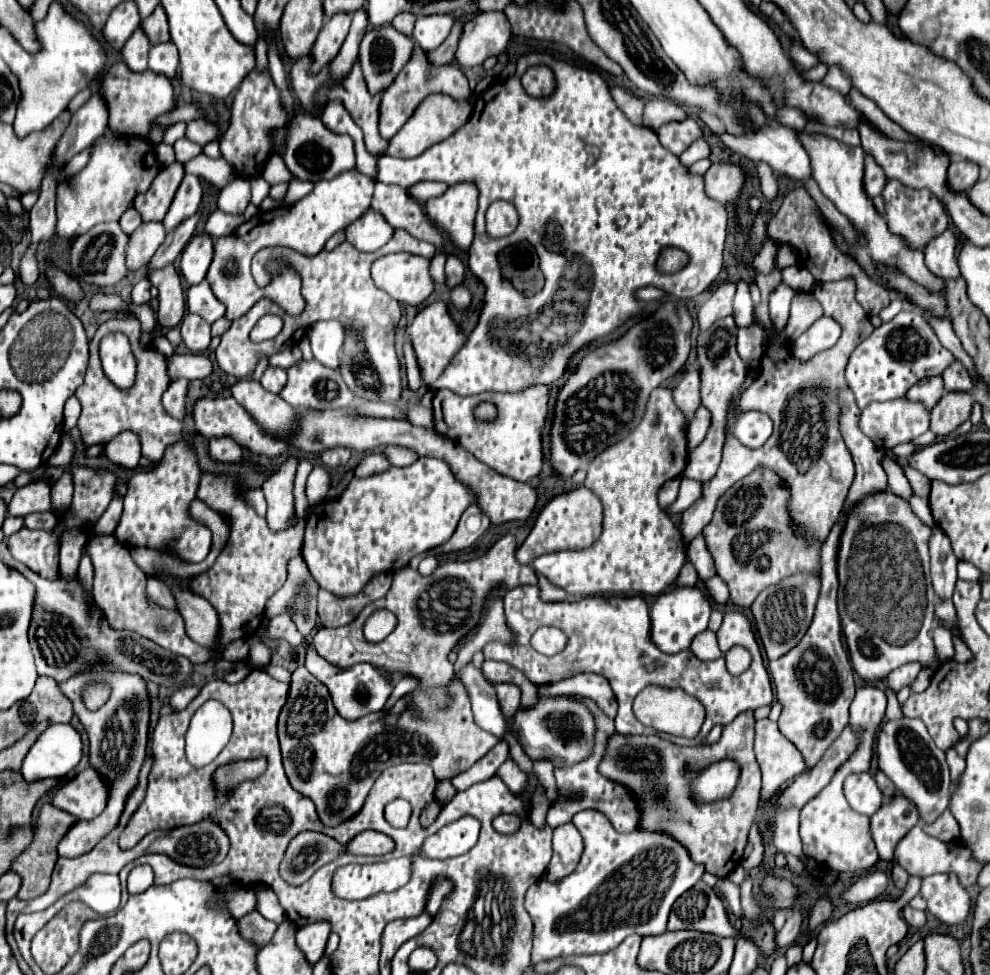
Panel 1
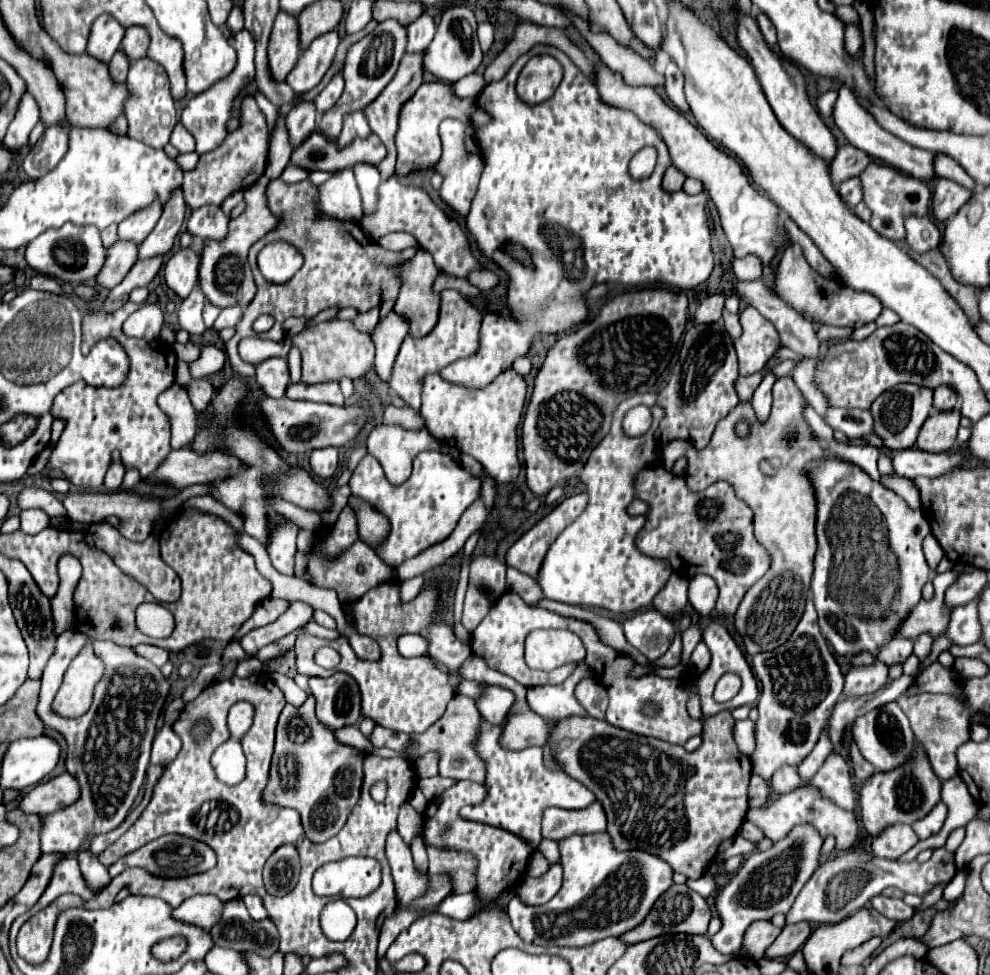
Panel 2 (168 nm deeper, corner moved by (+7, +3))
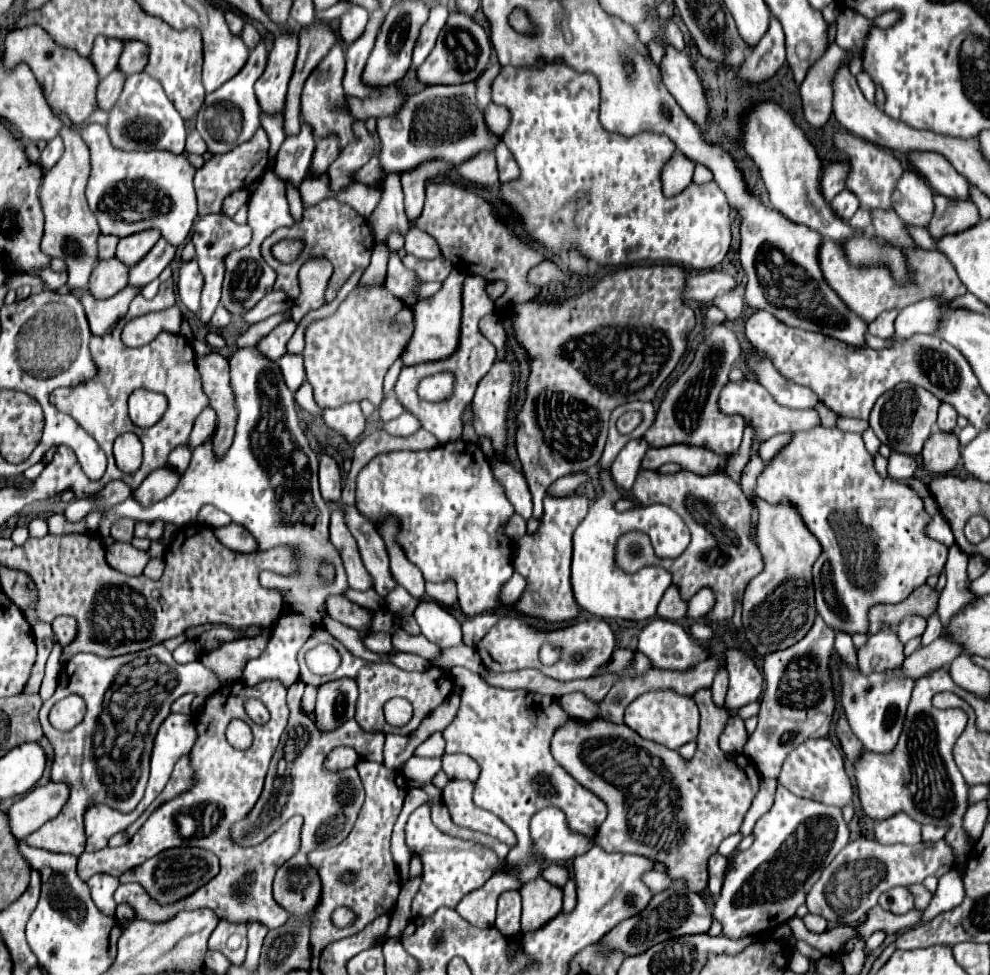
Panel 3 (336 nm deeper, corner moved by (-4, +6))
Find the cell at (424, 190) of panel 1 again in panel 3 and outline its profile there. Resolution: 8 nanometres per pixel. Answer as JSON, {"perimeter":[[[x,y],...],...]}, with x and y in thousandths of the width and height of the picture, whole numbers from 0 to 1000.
{"perimeter":[[[485,155],[479,161],[471,163],[469,167],[461,169],[461,175],[465,182],[485,188],[485,190],[499,190],[503,188],[503,175],[499,167],[497,155]]]}

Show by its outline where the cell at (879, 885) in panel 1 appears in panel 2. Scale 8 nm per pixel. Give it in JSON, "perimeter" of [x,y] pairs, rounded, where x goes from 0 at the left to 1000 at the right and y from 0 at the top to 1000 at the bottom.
{"perimeter":[[[944,870],[942,878],[936,884],[910,884],[910,882],[898,882],[898,880],[884,880],[878,874],[854,874],[845,876],[843,880],[831,884],[823,896],[817,901],[817,905],[807,915],[803,927],[795,935],[795,948],[803,948],[809,944],[825,946],[825,948],[845,948],[852,942],[860,939],[862,935],[874,931],[878,923],[886,917],[890,917],[892,911],[904,909],[912,915],[928,917],[942,913],[944,907],[957,907],[965,898],[965,884],[963,876],[955,870]]]}

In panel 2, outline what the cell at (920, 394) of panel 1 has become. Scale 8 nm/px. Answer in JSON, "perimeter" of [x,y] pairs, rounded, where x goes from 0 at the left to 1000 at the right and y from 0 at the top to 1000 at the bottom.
{"perimeter":[[[908,394],[892,402],[878,421],[884,429],[884,447],[892,451],[892,457],[898,462],[914,462],[924,455],[932,433],[942,423],[942,400],[926,394]]]}

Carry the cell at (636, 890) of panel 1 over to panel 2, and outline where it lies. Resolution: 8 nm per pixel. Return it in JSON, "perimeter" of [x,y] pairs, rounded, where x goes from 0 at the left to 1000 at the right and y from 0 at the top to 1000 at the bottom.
{"perimeter":[[[613,853],[593,855],[593,857],[577,857],[565,864],[567,884],[569,884],[569,909],[561,921],[557,921],[548,929],[530,929],[520,919],[514,927],[514,944],[524,962],[532,968],[553,968],[553,970],[593,970],[613,960],[631,958],[649,946],[652,937],[660,929],[660,925],[670,917],[678,907],[680,892],[668,880],[647,874],[635,872],[625,874],[619,870]]]}

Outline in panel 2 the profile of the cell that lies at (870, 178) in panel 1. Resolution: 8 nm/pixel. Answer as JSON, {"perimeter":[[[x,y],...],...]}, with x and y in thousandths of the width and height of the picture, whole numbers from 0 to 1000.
{"perimeter":[[[858,183],[856,187],[849,187],[845,195],[847,195],[847,201],[852,203],[852,207],[856,207],[860,213],[864,213],[872,203],[868,183]]]}

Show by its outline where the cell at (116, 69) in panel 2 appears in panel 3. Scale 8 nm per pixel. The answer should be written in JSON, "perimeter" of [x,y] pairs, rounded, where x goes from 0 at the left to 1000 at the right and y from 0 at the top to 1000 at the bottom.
{"perimeter":[[[115,71],[109,79],[103,81],[101,89],[99,89],[99,112],[111,114],[115,110],[115,106],[119,104],[123,89],[127,85],[127,77],[121,71]]]}

